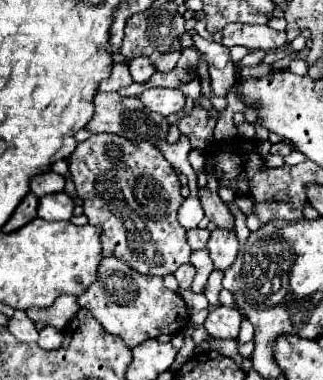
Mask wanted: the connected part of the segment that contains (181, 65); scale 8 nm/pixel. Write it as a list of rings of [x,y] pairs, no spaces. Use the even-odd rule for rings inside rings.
[[[190,46],[182,52],[178,64],[174,70],[170,72],[156,72],[148,82],[144,84],[138,84],[134,82],[132,86],[120,90],[120,96],[140,96],[144,90],[148,88],[182,88],[182,84],[194,80],[194,78],[200,78],[198,74],[198,64],[200,64],[200,58],[202,54],[198,52],[196,46]]]

